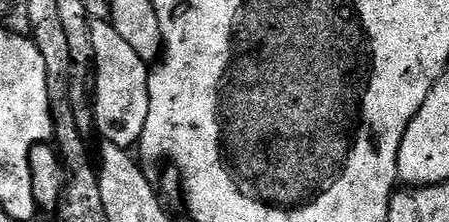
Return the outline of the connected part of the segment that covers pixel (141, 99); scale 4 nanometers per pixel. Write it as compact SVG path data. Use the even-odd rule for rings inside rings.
M110 21L92 22L92 60L95 65L95 91L93 87L93 106L95 108L95 131L101 136L102 142L112 143L118 147L134 148L145 129L145 120L149 117L149 74L148 64L145 64L133 53L132 47L127 44L121 33L117 33Z

